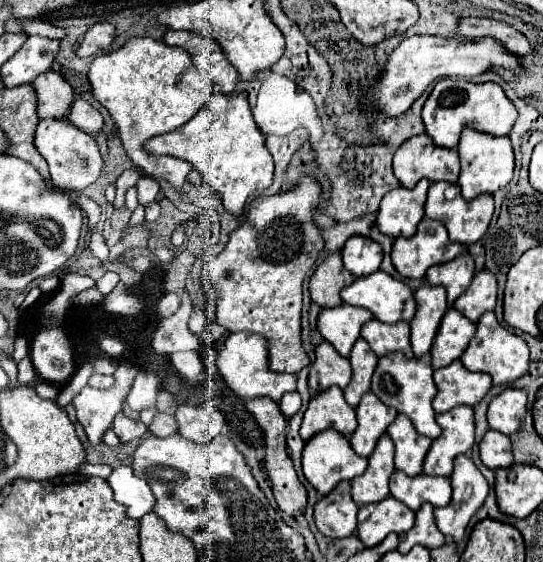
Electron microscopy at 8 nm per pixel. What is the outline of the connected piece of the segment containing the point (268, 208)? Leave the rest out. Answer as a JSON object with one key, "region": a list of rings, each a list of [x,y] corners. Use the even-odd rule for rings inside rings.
{"region":[[[302,174],[298,184],[292,186],[290,190],[282,190],[280,194],[274,196],[258,196],[256,200],[252,200],[248,216],[242,222],[242,226],[230,234],[226,248],[208,264],[204,264],[204,274],[218,274],[216,278],[218,300],[214,320],[228,332],[246,330],[266,336],[272,342],[268,352],[270,352],[270,368],[274,372],[296,374],[298,370],[310,364],[310,358],[302,346],[302,328],[300,328],[302,284],[306,274],[314,268],[320,252],[324,250],[322,230],[314,224],[314,214],[318,212],[322,200],[324,200],[322,184],[308,174]]]}

